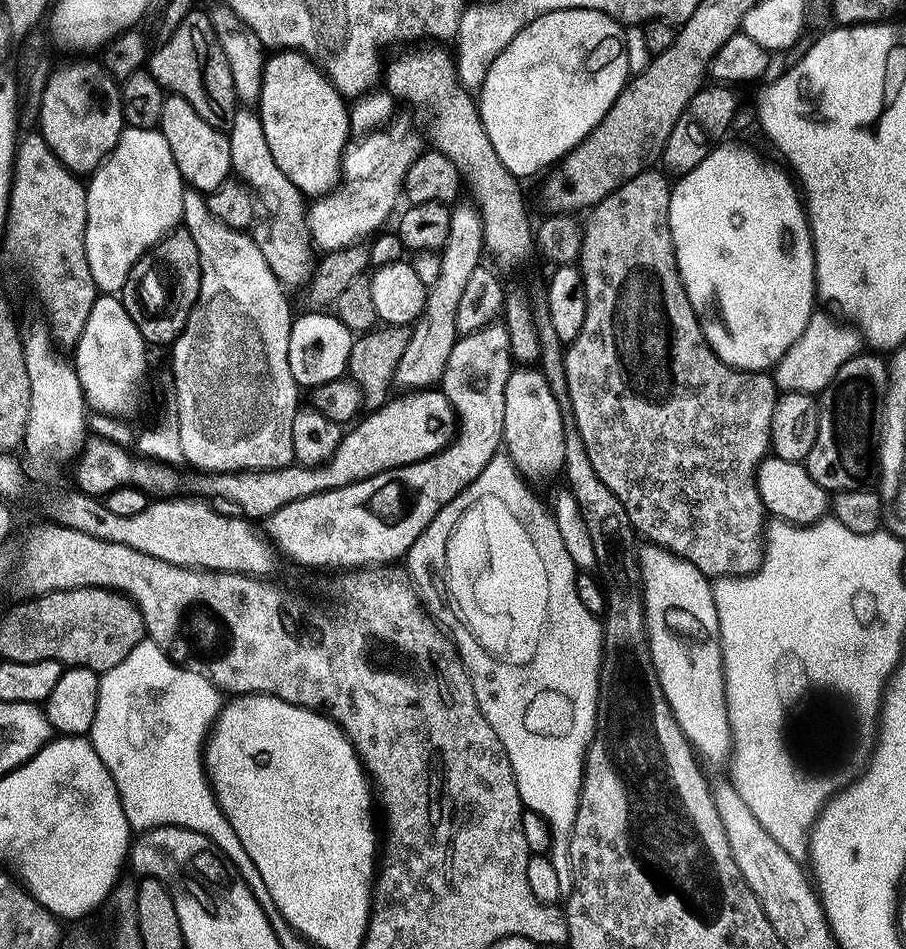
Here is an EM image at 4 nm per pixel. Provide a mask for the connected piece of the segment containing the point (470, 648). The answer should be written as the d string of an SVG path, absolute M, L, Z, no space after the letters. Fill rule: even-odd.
M497 454L486 470L482 470L482 474L464 487L434 516L434 521L422 530L422 534L418 534L418 542L410 546L406 557L406 572L411 583L424 593L431 590L432 575L442 571L444 560L446 562L448 590L467 624L460 622L455 626L453 641L471 678L470 686L474 686L478 710L482 710L482 718L486 718L498 734L510 758L520 801L529 813L537 812L548 823L548 832L552 835L550 859L558 878L558 890L566 894L572 889L568 843L578 810L584 755L596 728L604 629L597 613L582 606L576 589L577 568L563 543L552 512L540 502L535 491L524 496L524 528L532 532L532 540L524 536L524 528L520 528L519 522L508 513L508 508L496 500L483 500L470 510L463 508L469 501L468 496L480 496L480 492L524 492L529 487L529 481L512 465L512 460L507 455Z

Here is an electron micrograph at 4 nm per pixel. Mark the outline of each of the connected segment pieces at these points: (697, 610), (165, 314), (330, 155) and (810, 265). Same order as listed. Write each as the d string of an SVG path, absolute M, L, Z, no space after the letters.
M645 543L643 547L639 549L638 559L640 562L640 588L644 591L644 623L648 629L648 649L652 655L652 665L656 671L658 682L664 691L666 702L670 706L670 710L674 714L674 718L678 722L682 734L691 742L693 749L695 749L705 761L708 759L712 764L720 764L724 760L725 763L725 761L729 759L732 751L732 731L730 730L730 722L728 721L728 707L726 706L726 694L724 693L724 652L720 648L718 610L716 609L714 594L712 593L713 581L709 579L709 577L704 576L702 570L698 570L698 566L694 566L690 562L678 558L673 552L659 548L657 544Z
M183 226L177 227L168 233L164 239L157 242L151 250L144 254L128 275L129 283L122 289L122 299L126 314L138 326L145 344L155 346L155 344L171 345L173 340L177 340L180 332L186 326L190 318L190 310L196 305L196 299L200 293L200 259L198 258L198 246L194 243L194 238L190 238L190 230Z
M280 50L265 59L258 111L278 170L294 182L299 192L317 198L339 185L344 147L350 139L350 108L340 91L304 53Z
M724 142L713 148L712 153L702 163L694 166L694 170L679 177L671 185L670 234L674 242L680 277L686 286L686 294L694 306L706 342L714 350L714 354L718 354L718 358L722 358L722 362L726 362L732 368L740 368L743 372L768 372L775 369L782 354L786 354L786 350L790 350L790 346L794 346L794 342L798 342L802 330L806 330L806 322L810 322L812 313L817 307L816 255L812 249L812 234L808 227L806 208L802 203L801 193L798 191L793 177L787 171L784 173L778 165L763 160L754 149L747 148L744 144L728 143Z

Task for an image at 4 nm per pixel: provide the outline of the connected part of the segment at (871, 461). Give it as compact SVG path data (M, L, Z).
M861 351L859 356L850 358L846 363L838 370L838 374L834 374L834 378L827 384L823 392L818 396L818 438L814 438L814 446L810 446L810 454L806 461L806 467L810 478L814 478L814 482L818 482L818 486L822 486L829 494L835 494L837 492L851 492L853 488L859 488L867 485L867 480L874 476L874 469L877 467L878 460L874 455L874 445L878 440L878 413L883 409L884 399L888 393L888 364L886 363L880 354L873 354L871 351Z

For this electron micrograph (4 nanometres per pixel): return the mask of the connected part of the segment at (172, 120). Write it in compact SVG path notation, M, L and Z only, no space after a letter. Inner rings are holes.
M165 95L158 130L166 138L166 142L170 142L170 154L174 154L174 162L181 176L195 191L207 194L229 179L232 163L227 135L221 129L210 126L210 122L198 118L194 106L190 106L186 98Z

